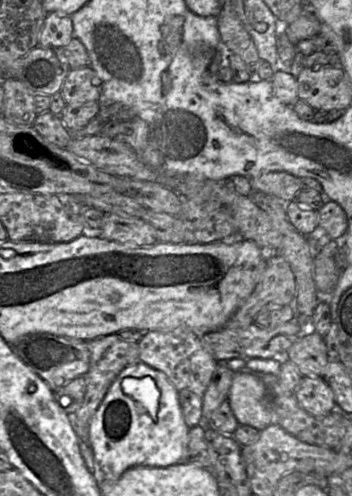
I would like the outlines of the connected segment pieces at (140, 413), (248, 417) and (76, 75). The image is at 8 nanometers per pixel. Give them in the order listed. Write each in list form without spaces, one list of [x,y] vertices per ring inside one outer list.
[[[137,361],[115,378],[92,416],[88,424],[89,446],[105,478],[114,480],[133,466],[168,467],[184,461],[189,430],[180,406],[179,391],[163,372]]]
[[[242,370],[234,374],[227,400],[239,425],[262,431],[274,423],[270,393],[253,372]]]
[[[90,67],[71,69],[60,90],[66,105],[100,102],[101,81]]]

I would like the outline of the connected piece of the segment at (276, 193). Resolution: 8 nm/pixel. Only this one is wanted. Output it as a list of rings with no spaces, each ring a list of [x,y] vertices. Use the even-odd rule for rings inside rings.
[[[268,172],[249,178],[253,192],[261,192],[282,202],[291,202],[302,190],[301,178],[287,172]]]

